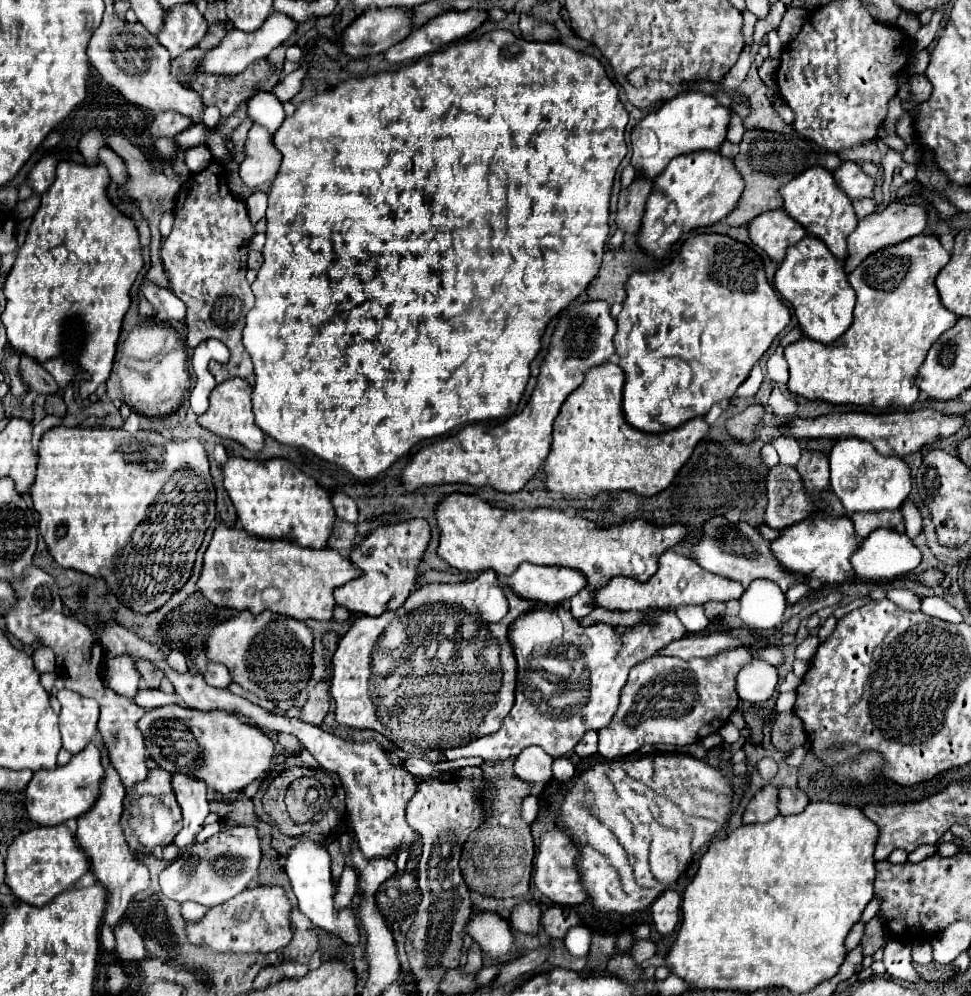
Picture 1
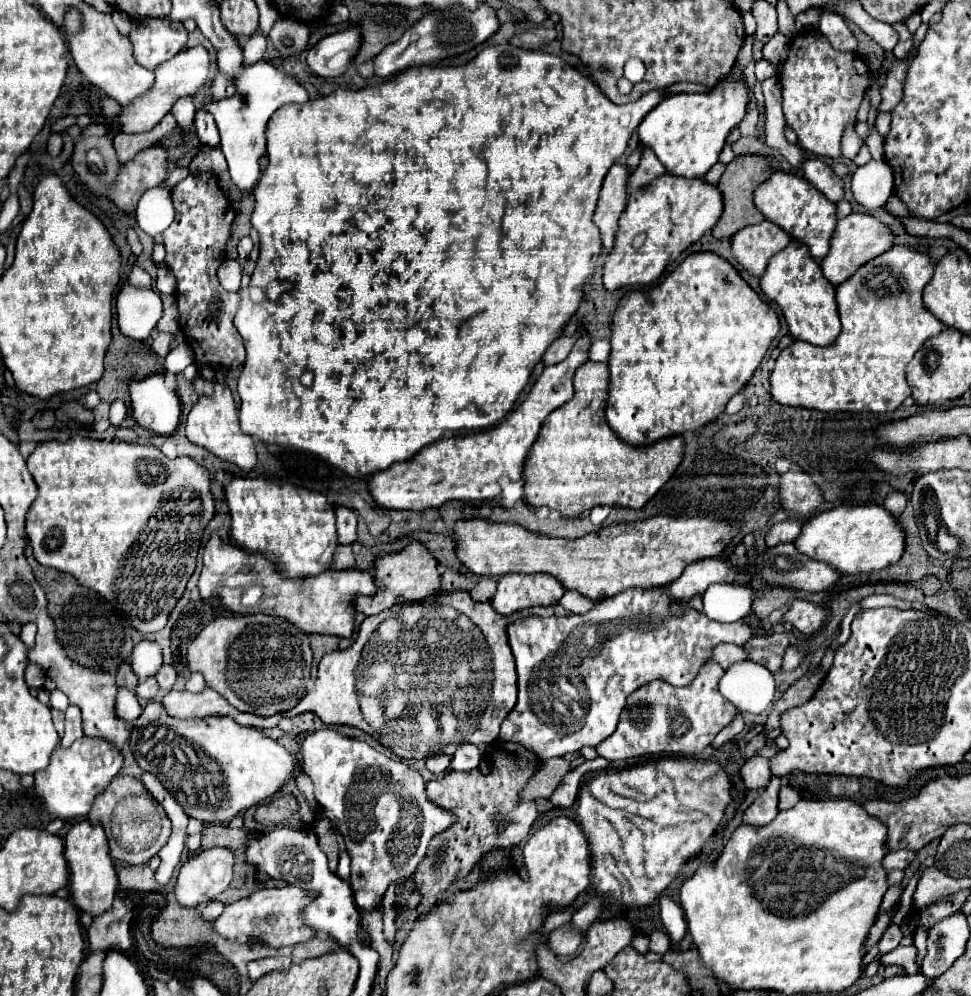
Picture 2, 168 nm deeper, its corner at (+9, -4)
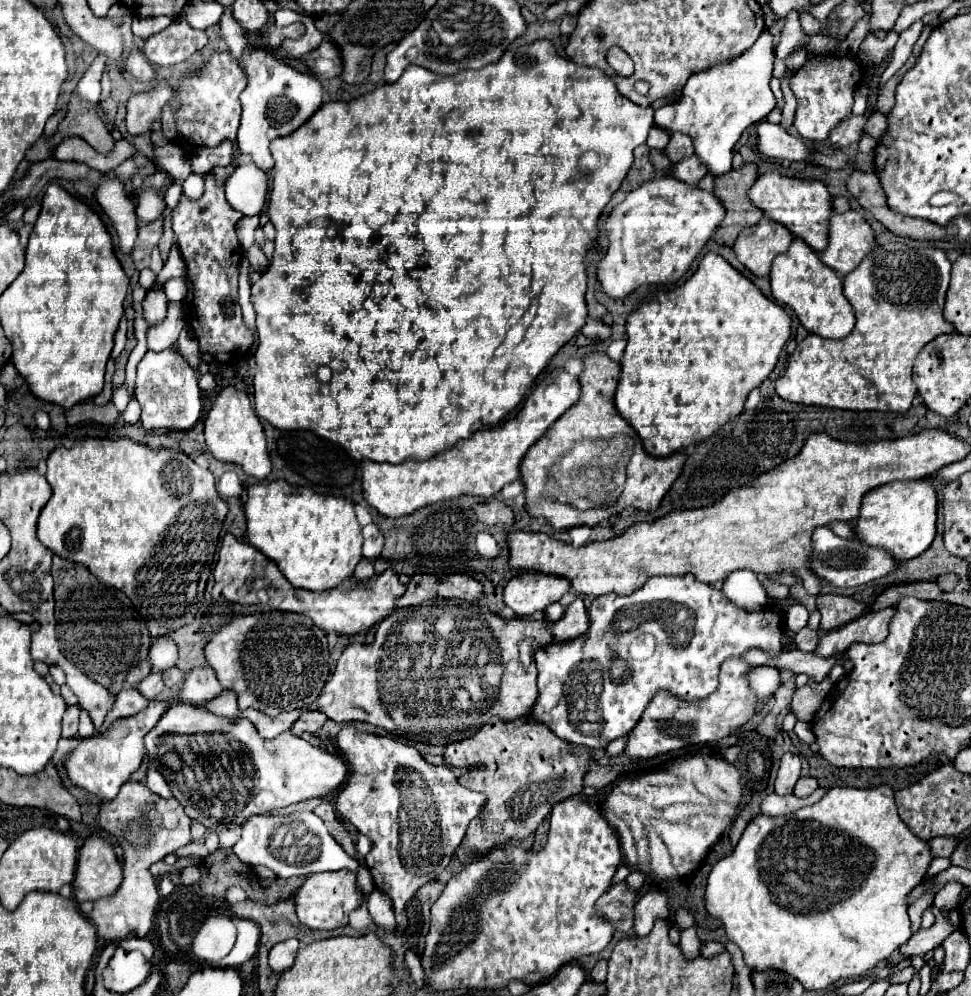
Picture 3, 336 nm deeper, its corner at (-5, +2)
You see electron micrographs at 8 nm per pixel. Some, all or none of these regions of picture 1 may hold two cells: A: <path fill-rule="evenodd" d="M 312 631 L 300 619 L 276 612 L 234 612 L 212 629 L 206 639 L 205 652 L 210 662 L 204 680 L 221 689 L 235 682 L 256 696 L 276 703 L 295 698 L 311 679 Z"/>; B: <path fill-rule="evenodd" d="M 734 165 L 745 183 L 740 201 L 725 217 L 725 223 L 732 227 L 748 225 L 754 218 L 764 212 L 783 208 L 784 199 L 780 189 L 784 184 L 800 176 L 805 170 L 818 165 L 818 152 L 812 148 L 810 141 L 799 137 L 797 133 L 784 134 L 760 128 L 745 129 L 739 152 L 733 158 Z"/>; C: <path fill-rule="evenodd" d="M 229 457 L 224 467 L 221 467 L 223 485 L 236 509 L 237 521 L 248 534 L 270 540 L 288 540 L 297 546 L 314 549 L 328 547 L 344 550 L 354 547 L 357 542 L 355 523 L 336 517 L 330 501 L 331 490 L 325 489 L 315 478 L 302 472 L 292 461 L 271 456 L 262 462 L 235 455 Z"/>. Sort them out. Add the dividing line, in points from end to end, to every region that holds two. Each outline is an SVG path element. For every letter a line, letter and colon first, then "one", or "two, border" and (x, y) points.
A: two, border (210, 661), (222, 664), (229, 671), (233, 681)
B: one
C: two, border (336, 517), (326, 539), (327, 546)

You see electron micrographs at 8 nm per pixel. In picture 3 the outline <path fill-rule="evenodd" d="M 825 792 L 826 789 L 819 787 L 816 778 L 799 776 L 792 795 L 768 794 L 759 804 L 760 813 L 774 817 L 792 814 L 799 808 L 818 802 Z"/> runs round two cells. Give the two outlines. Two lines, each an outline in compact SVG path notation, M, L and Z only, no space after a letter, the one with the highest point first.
M811 775L806 776L806 778L799 776L792 795L797 796L797 798L805 799L811 797L818 788L819 784L816 778L813 778Z
M819 787L811 797L805 799L797 798L795 795L780 795L773 792L760 802L760 813L774 817L792 814L792 812L796 812L799 808L818 802L825 795L825 792L825 788Z

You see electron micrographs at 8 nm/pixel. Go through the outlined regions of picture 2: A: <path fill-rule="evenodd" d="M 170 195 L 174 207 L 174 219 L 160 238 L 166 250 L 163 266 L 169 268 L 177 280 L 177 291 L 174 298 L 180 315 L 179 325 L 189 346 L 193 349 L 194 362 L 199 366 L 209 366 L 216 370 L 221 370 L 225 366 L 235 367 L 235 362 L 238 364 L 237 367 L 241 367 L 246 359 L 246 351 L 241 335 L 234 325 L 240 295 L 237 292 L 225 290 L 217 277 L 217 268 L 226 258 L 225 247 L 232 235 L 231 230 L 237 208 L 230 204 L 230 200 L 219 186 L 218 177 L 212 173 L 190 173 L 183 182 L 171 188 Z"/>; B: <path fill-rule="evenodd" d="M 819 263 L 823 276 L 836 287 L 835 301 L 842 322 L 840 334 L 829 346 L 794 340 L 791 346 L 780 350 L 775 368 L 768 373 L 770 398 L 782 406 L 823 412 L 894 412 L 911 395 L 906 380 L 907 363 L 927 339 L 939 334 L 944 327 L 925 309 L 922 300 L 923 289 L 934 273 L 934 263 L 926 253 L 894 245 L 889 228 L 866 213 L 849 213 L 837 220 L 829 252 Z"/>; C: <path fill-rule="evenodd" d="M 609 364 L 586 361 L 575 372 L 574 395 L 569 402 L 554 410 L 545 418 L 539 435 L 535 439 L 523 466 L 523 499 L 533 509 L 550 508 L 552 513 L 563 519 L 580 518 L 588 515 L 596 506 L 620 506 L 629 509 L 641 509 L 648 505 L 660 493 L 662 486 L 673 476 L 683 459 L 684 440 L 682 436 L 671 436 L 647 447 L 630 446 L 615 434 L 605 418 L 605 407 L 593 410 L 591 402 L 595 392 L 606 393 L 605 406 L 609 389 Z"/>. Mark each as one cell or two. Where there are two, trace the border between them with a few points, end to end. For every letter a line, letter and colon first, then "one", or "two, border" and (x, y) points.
A: one
B: two, border (893, 244), (863, 263), (836, 287)
C: one

